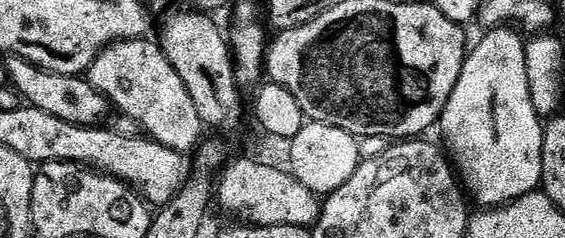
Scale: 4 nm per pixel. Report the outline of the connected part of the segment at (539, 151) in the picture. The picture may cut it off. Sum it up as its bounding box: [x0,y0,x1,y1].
[437,26,545,210]

